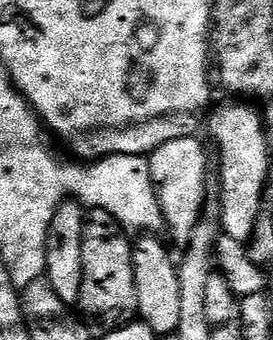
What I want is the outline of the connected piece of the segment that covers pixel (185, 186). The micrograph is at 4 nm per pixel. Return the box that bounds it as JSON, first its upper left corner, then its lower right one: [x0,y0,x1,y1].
[147,135,208,246]

